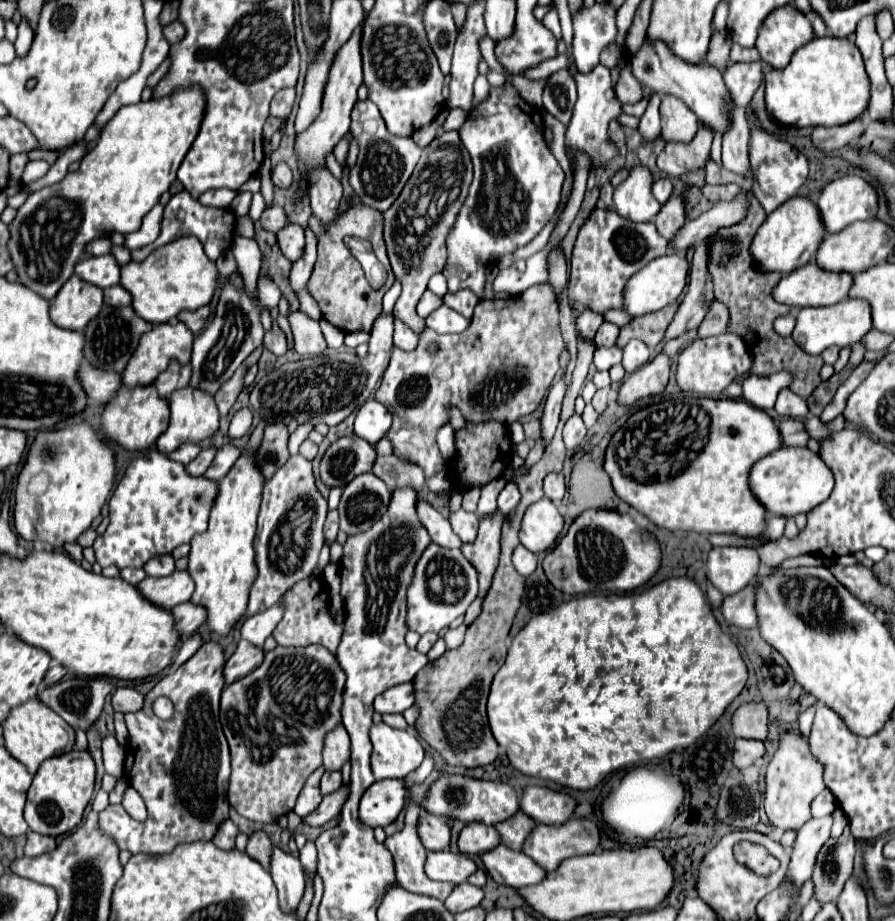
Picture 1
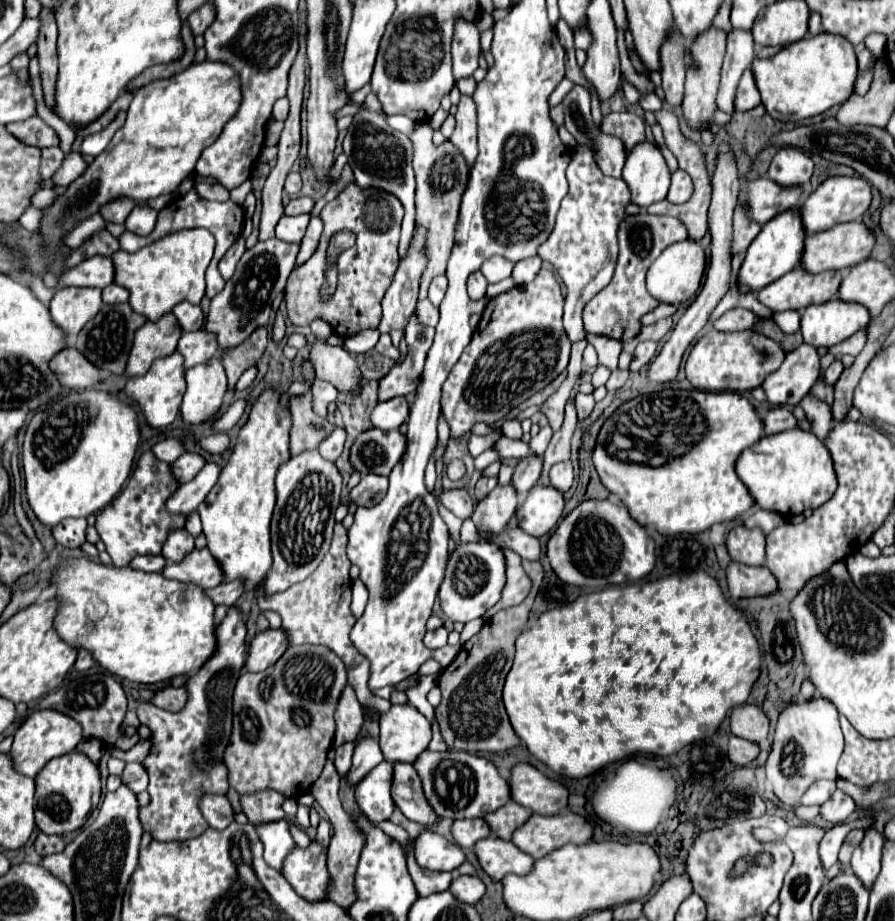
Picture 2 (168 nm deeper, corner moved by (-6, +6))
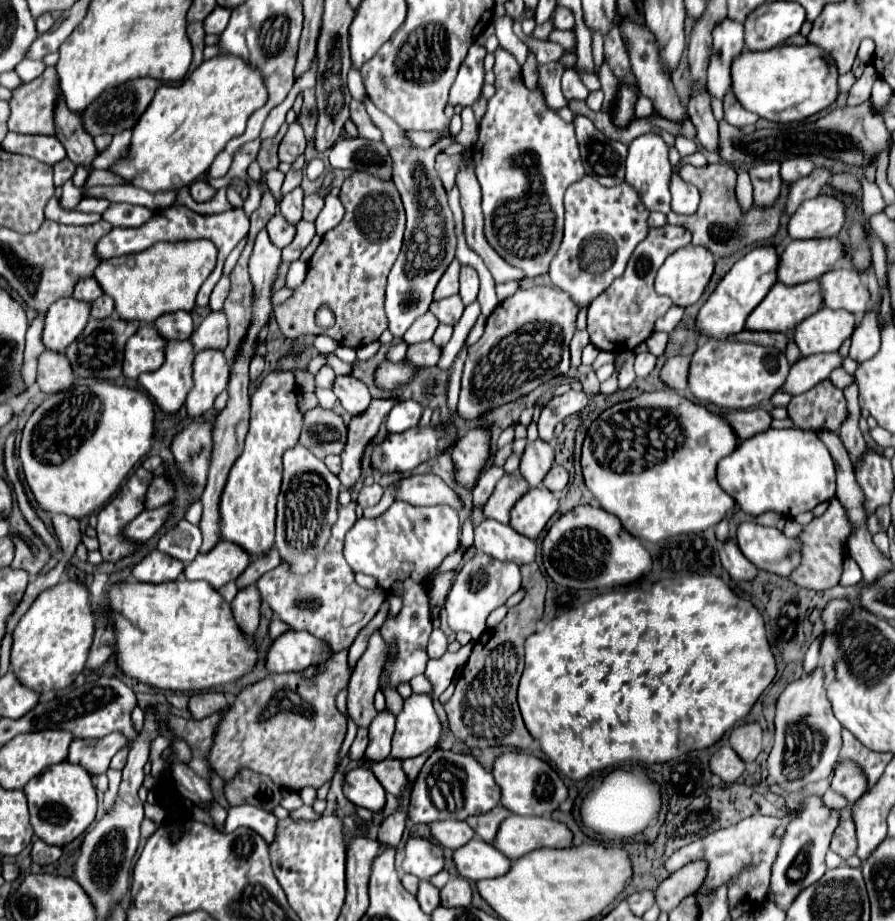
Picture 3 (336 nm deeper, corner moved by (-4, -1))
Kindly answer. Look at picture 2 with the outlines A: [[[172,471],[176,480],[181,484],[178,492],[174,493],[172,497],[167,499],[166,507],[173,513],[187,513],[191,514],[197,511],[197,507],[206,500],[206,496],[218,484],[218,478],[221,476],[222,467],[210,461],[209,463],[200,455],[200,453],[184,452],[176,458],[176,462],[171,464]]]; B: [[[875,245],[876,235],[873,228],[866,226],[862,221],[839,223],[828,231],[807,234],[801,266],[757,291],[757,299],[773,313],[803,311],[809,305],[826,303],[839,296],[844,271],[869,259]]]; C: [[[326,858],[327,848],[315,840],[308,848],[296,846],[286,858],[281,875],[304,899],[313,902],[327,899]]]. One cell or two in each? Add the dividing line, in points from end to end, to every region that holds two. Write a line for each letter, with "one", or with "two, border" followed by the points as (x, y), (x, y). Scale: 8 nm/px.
A: two, border (207, 462), (190, 480), (181, 484)
B: two, border (800, 266), (814, 273), (828, 269), (840, 269), (843, 271)
C: one

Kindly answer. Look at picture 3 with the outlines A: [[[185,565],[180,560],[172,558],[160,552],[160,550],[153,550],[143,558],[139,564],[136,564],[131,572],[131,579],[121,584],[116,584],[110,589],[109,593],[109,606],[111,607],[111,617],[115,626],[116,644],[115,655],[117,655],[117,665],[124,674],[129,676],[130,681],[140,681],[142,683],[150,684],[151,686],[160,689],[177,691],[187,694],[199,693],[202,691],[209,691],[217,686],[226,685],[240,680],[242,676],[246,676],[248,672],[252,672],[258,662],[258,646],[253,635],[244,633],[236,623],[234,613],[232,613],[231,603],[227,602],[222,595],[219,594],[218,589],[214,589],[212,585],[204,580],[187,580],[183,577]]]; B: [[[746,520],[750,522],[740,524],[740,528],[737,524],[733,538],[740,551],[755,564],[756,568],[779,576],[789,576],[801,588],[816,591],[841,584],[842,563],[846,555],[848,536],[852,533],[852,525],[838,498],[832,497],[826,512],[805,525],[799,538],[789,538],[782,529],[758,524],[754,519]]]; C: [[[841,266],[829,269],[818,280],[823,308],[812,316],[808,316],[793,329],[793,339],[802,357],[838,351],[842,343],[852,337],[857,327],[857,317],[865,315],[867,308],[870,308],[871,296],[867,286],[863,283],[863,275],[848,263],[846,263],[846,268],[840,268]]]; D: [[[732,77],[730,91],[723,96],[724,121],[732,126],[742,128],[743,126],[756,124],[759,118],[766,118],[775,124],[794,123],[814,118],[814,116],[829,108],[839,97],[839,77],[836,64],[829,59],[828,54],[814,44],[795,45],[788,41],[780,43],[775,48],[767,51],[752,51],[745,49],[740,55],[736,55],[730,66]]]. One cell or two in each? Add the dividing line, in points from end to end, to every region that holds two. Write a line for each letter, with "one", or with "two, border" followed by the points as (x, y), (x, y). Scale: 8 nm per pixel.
A: two, border (181, 576), (160, 583), (139, 581), (132, 578)
B: two, border (799, 538), (802, 559), (799, 565), (788, 575)
C: two, border (823, 307), (831, 309), (843, 308), (857, 316)
D: two, border (730, 91), (746, 109), (759, 117)

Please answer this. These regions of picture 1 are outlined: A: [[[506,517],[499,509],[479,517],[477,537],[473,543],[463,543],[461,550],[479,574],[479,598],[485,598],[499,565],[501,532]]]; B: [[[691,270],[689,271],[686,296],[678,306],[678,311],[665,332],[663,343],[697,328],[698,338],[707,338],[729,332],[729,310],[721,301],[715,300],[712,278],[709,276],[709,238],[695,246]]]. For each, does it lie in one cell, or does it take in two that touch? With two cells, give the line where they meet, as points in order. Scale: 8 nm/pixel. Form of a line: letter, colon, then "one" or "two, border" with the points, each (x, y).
A: one
B: two, border (714, 299), (707, 313), (698, 327)

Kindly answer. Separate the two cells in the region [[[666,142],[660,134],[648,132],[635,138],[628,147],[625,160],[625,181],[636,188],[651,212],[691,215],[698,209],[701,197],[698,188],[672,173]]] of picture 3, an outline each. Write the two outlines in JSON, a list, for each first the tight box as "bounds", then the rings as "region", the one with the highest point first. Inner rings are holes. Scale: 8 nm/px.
[{"bounds":[625,132,673,215],"region":[[[648,132],[633,140],[628,147],[625,160],[625,181],[636,188],[649,211],[661,212],[664,215],[672,211],[669,180],[672,177],[673,168],[668,160],[668,148],[660,134]]]},{"bounds":[669,174,701,215],"region":[[[672,174],[669,180],[671,194],[671,213],[691,215],[698,209],[701,197],[698,188],[686,182],[678,174]]]}]

